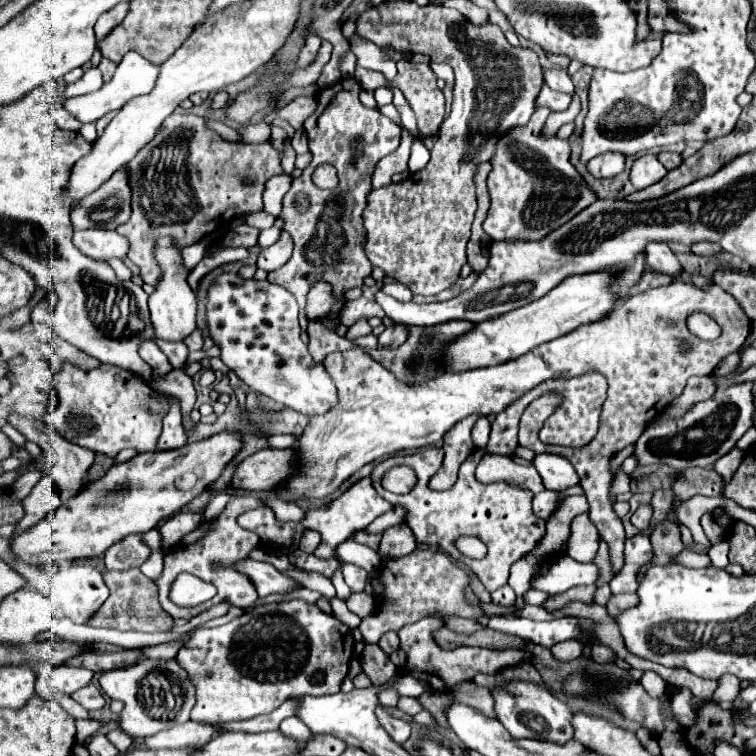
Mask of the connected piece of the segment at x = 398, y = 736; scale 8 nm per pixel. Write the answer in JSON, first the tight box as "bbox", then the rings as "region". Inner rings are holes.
{"bbox":[375,705,411,743],"region":[[[377,705],[377,707],[375,707],[375,715],[377,715],[377,719],[379,719],[381,727],[389,733],[389,737],[391,737],[393,741],[403,743],[403,741],[409,737],[411,727],[409,727],[409,723],[407,723],[407,721],[403,721],[403,719],[397,719],[397,717],[389,715],[381,705]]]}

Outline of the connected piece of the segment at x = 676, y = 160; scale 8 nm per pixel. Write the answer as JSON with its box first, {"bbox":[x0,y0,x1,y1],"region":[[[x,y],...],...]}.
{"bbox":[657,153,683,171],"region":[[[659,153],[657,159],[665,165],[667,171],[671,171],[671,169],[675,169],[675,167],[679,167],[683,163],[683,157],[679,153]]]}

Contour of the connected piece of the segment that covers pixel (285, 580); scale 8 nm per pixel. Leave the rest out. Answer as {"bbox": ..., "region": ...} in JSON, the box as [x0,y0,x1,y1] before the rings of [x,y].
{"bbox":[235,559,297,597],"region":[[[243,559],[243,561],[235,563],[235,571],[249,577],[249,581],[255,585],[259,597],[267,597],[267,595],[275,595],[275,593],[291,593],[293,587],[297,587],[297,583],[293,579],[279,573],[269,563]]]}

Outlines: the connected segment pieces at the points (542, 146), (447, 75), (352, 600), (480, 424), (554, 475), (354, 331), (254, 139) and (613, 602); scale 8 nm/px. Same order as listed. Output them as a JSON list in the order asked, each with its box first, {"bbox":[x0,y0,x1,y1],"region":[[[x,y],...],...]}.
[{"bbox":[483,107,597,241],"region":[[[537,107],[527,125],[509,129],[495,145],[495,155],[491,157],[493,167],[487,177],[491,207],[483,223],[487,235],[495,241],[541,239],[541,235],[561,227],[561,223],[567,223],[597,199],[595,191],[589,189],[569,161],[569,139],[545,137],[541,133],[549,113],[547,107]]]},{"bbox":[431,63,455,85],"region":[[[431,63],[431,69],[435,71],[435,75],[437,75],[439,79],[445,79],[445,83],[449,83],[449,85],[455,83],[453,69],[451,69],[449,65],[445,65],[445,63]]]},{"bbox":[347,591,375,617],"region":[[[363,591],[361,593],[353,593],[349,597],[349,601],[347,601],[347,607],[349,607],[349,611],[353,611],[359,617],[369,617],[375,611],[375,599],[371,595],[363,593]]]},{"bbox":[471,417,491,449],"region":[[[481,417],[471,430],[471,438],[475,449],[485,449],[491,430],[491,422],[487,417]]]},{"bbox":[533,453,579,491],"region":[[[537,453],[533,457],[533,467],[543,479],[545,489],[563,491],[567,487],[579,485],[579,475],[569,459],[557,453]]]},{"bbox":[347,319,371,339],"region":[[[359,319],[347,333],[347,339],[355,339],[355,337],[361,337],[361,335],[369,335],[371,333],[371,325],[367,323],[367,319]]]},{"bbox":[238,122,271,144],"region":[[[263,122],[244,126],[238,131],[243,142],[250,144],[264,143],[270,139],[271,128]]]},{"bbox":[607,593,637,617],"region":[[[627,593],[625,595],[613,595],[607,603],[607,611],[613,617],[613,615],[619,615],[621,611],[625,611],[625,607],[633,607],[633,603],[637,603],[635,593],[631,593],[631,595],[627,595]]]}]

